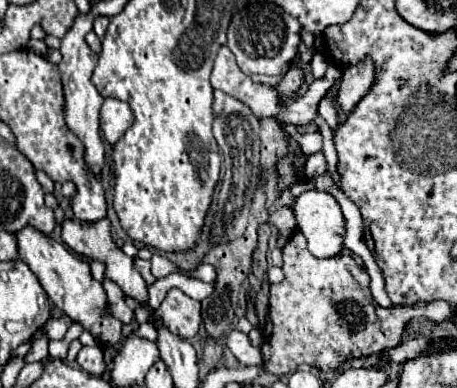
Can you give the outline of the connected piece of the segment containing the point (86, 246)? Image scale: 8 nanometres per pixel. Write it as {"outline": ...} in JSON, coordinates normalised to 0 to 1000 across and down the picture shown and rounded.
{"outline":[[[142,564],[138,580],[133,580],[133,590],[138,590],[138,601],[133,601],[138,621],[142,621],[164,652],[186,657],[186,662],[204,662],[204,673],[225,678],[225,683],[230,683],[230,714],[234,714],[234,719],[252,724],[252,729],[265,740],[265,750],[269,750],[274,760],[291,765],[304,786],[322,786],[322,765],[326,765],[326,755],[322,755],[322,729],[317,729],[317,719],[304,709],[304,698],[295,693],[291,668],[278,662],[278,657],[269,652],[269,642],[260,642],[256,626],[247,621],[247,611],[243,611],[243,580],[239,580],[234,564],[212,570],[212,575],[177,575],[177,570]]]}

